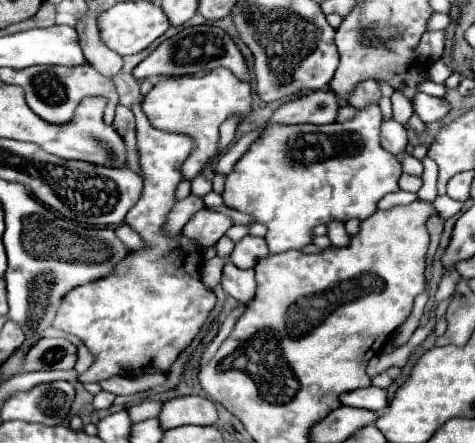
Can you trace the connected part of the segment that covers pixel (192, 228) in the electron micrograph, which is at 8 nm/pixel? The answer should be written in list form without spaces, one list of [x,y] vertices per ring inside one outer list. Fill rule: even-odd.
[[[202,209],[192,215],[192,219],[184,225],[184,235],[198,241],[202,247],[216,245],[216,241],[234,225],[234,221],[218,211]]]

